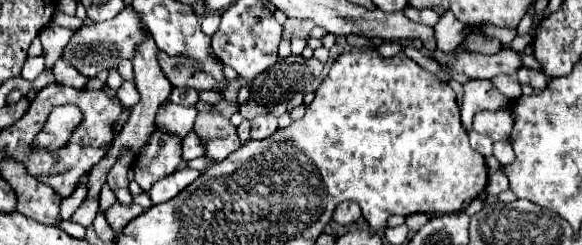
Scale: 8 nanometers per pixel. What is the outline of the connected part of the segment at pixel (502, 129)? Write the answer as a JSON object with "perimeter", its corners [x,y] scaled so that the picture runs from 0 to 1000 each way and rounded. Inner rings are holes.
{"perimeter":[[[856,449],[856,457],[821,457],[814,473],[814,539],[835,539],[849,580],[852,571],[873,571],[880,539],[883,490],[876,482],[876,449]]]}

